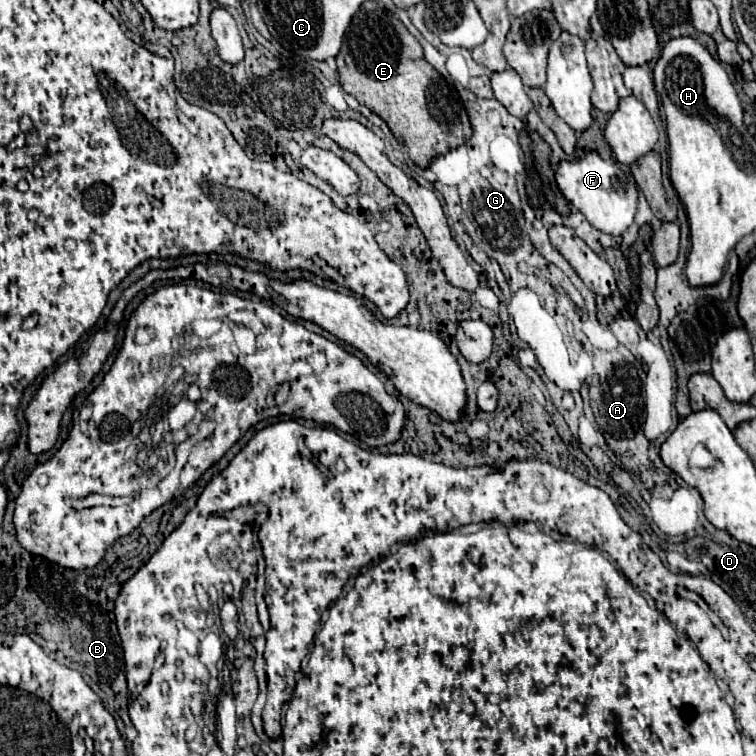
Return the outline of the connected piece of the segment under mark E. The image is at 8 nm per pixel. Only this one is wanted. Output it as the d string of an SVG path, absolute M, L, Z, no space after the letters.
M363 5L357 11L351 21L351 27L345 33L341 53L337 55L337 67L343 89L389 125L395 139L409 149L409 157L415 165L427 169L435 157L445 155L471 139L471 123L457 91L453 91L447 81L423 59L423 49L419 41L407 31L407 27L383 7Z

